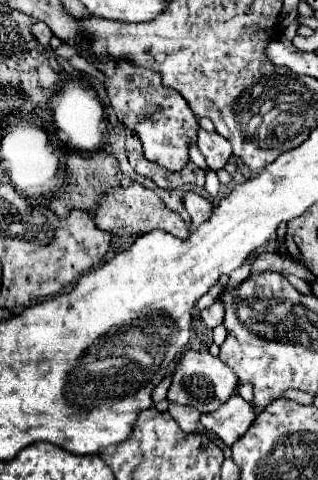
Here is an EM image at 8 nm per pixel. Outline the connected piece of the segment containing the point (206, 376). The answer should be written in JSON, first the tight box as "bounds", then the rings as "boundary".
{"bounds":[167,351,237,413],"boundary":[[[183,351],[177,359],[177,365],[171,373],[171,387],[167,391],[167,401],[169,403],[179,403],[179,405],[193,405],[201,413],[211,413],[219,405],[223,405],[237,387],[237,377],[235,373],[225,367],[219,357],[213,357],[209,351]]]}

